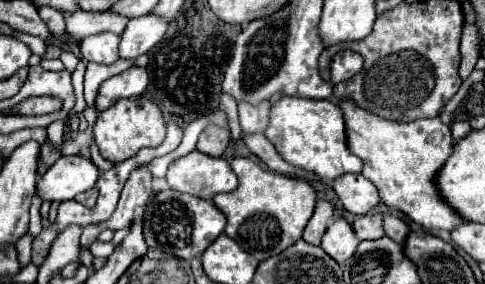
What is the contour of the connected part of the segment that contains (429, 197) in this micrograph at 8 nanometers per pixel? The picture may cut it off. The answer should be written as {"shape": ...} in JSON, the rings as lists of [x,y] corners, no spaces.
{"shape":[[[342,98],[338,104],[344,114],[346,144],[350,152],[362,160],[362,176],[378,188],[380,200],[388,208],[398,208],[424,228],[454,230],[458,224],[464,224],[464,220],[456,212],[452,212],[448,204],[440,198],[434,184],[436,172],[452,154],[454,144],[450,126],[444,124],[440,116],[412,122],[396,122],[384,120],[356,106],[356,102],[350,98]]]}

